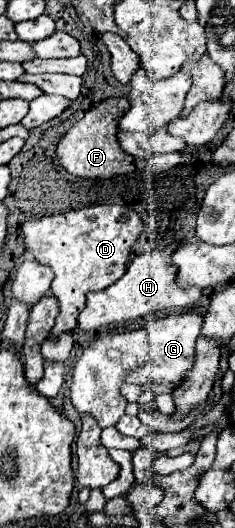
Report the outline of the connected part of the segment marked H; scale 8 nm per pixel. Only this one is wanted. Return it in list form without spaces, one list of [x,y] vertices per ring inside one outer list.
[[[148,250],[142,256],[136,256],[128,268],[126,274],[114,282],[112,286],[98,290],[98,292],[88,292],[86,296],[86,308],[78,316],[78,328],[88,332],[88,330],[98,330],[100,326],[108,324],[118,324],[126,320],[134,320],[140,316],[146,316],[150,312],[160,312],[160,310],[186,310],[192,308],[198,298],[200,290],[198,288],[178,288],[176,286],[176,266],[166,262],[168,252],[166,250]]]

